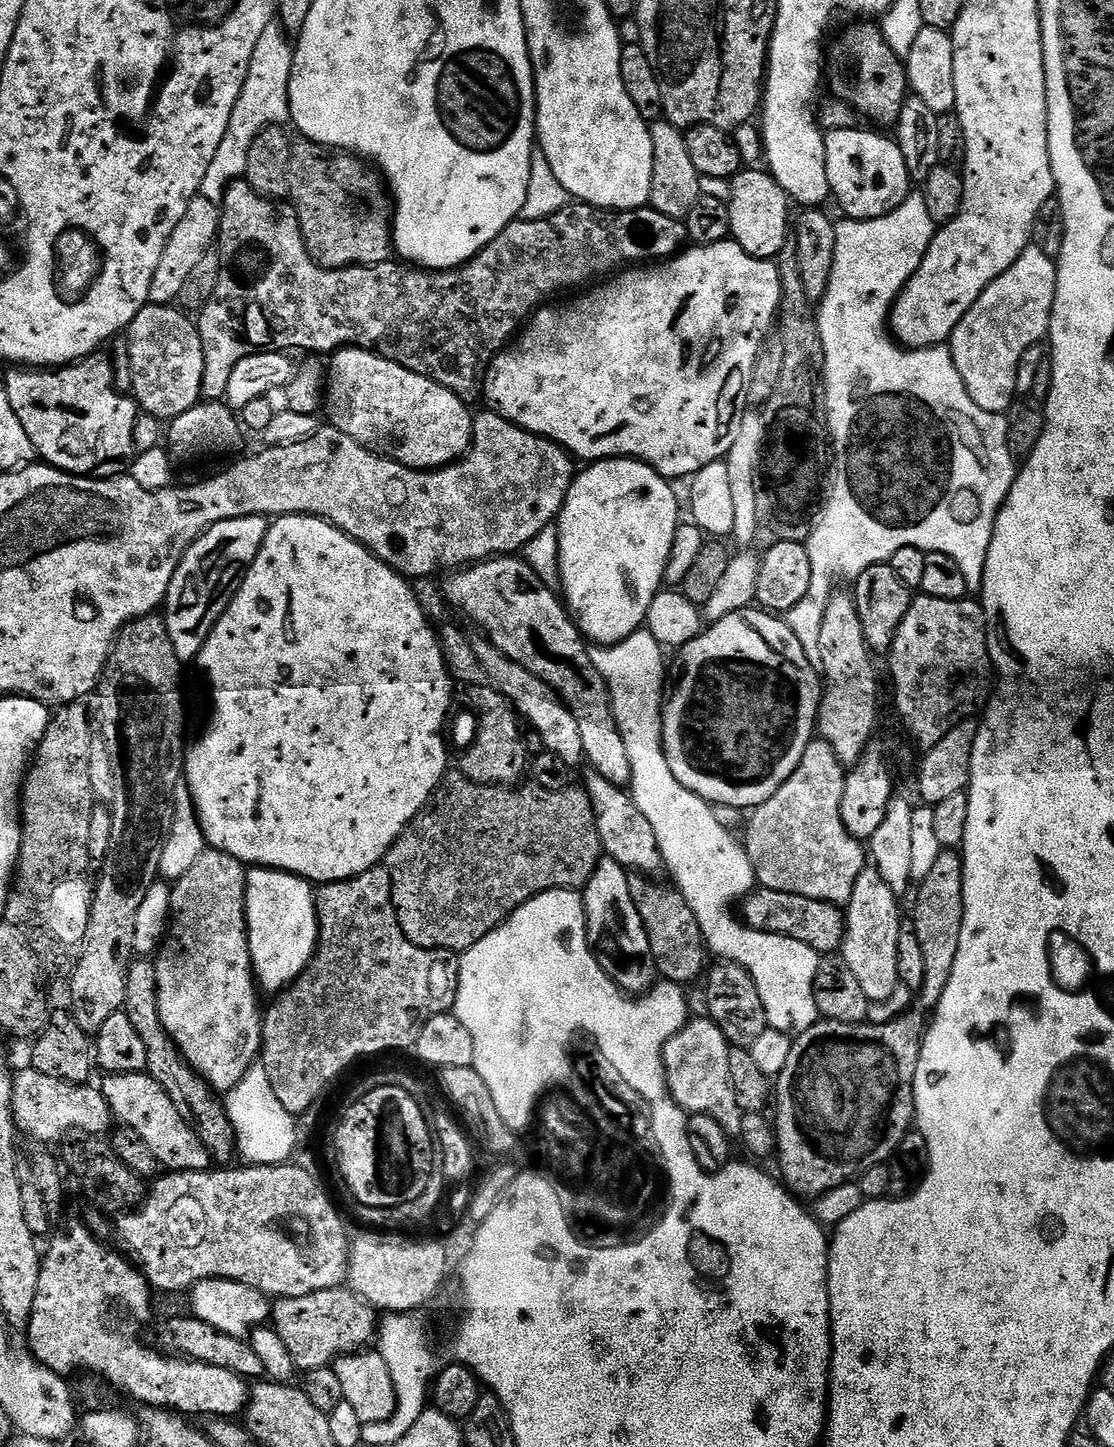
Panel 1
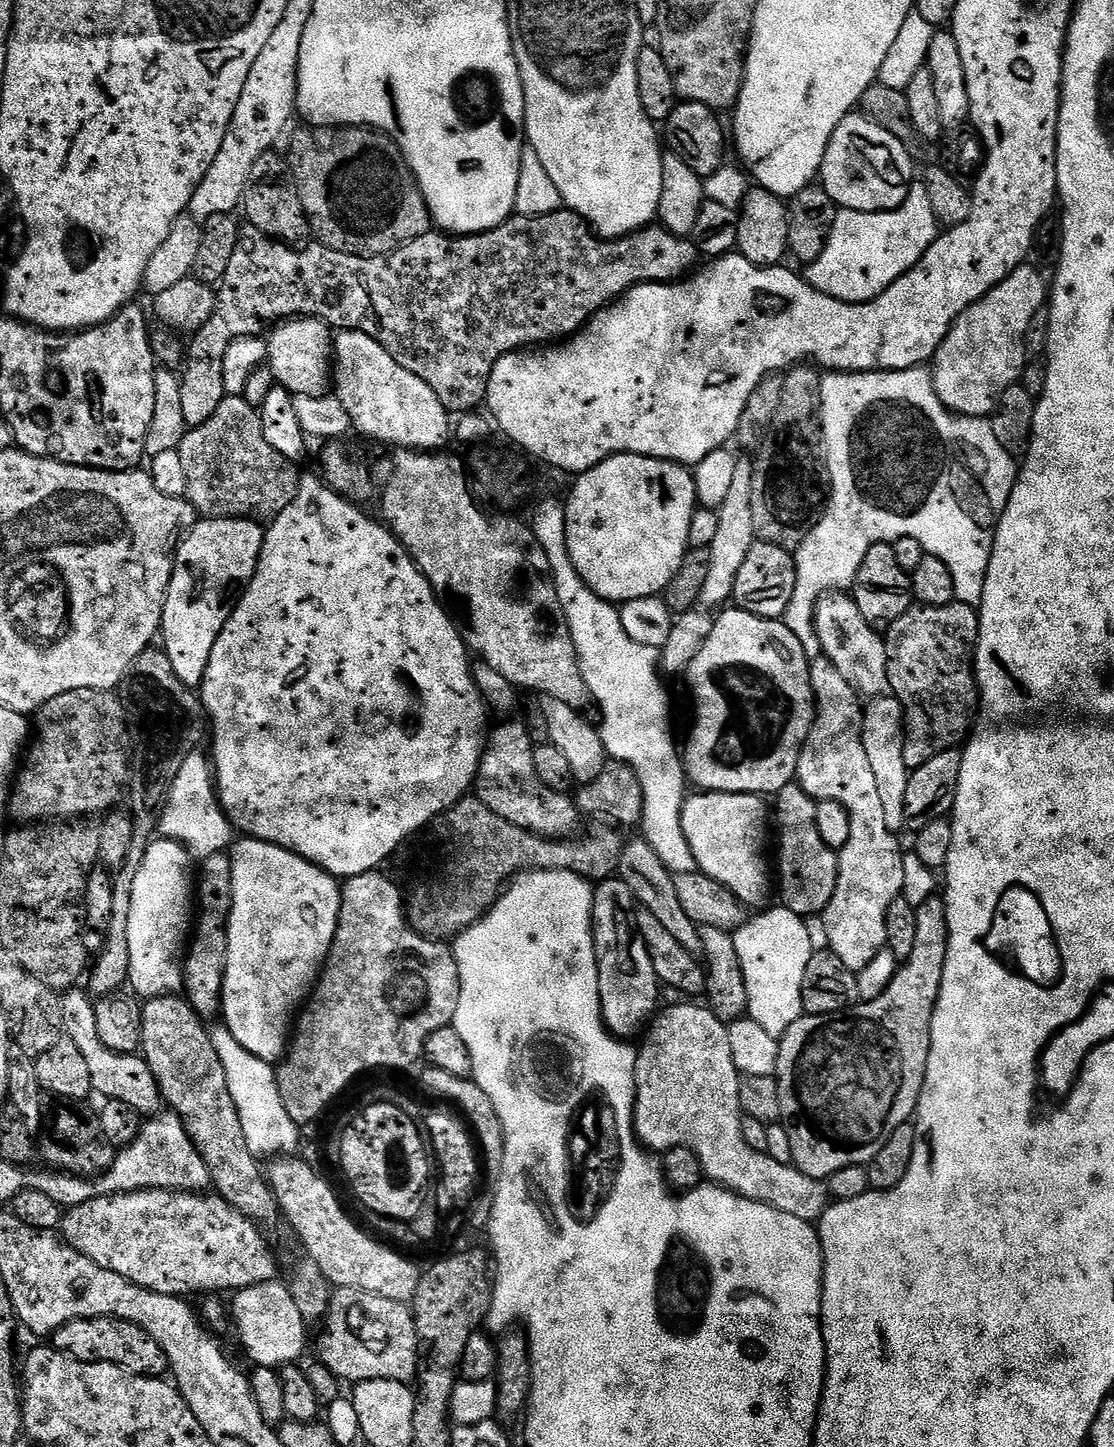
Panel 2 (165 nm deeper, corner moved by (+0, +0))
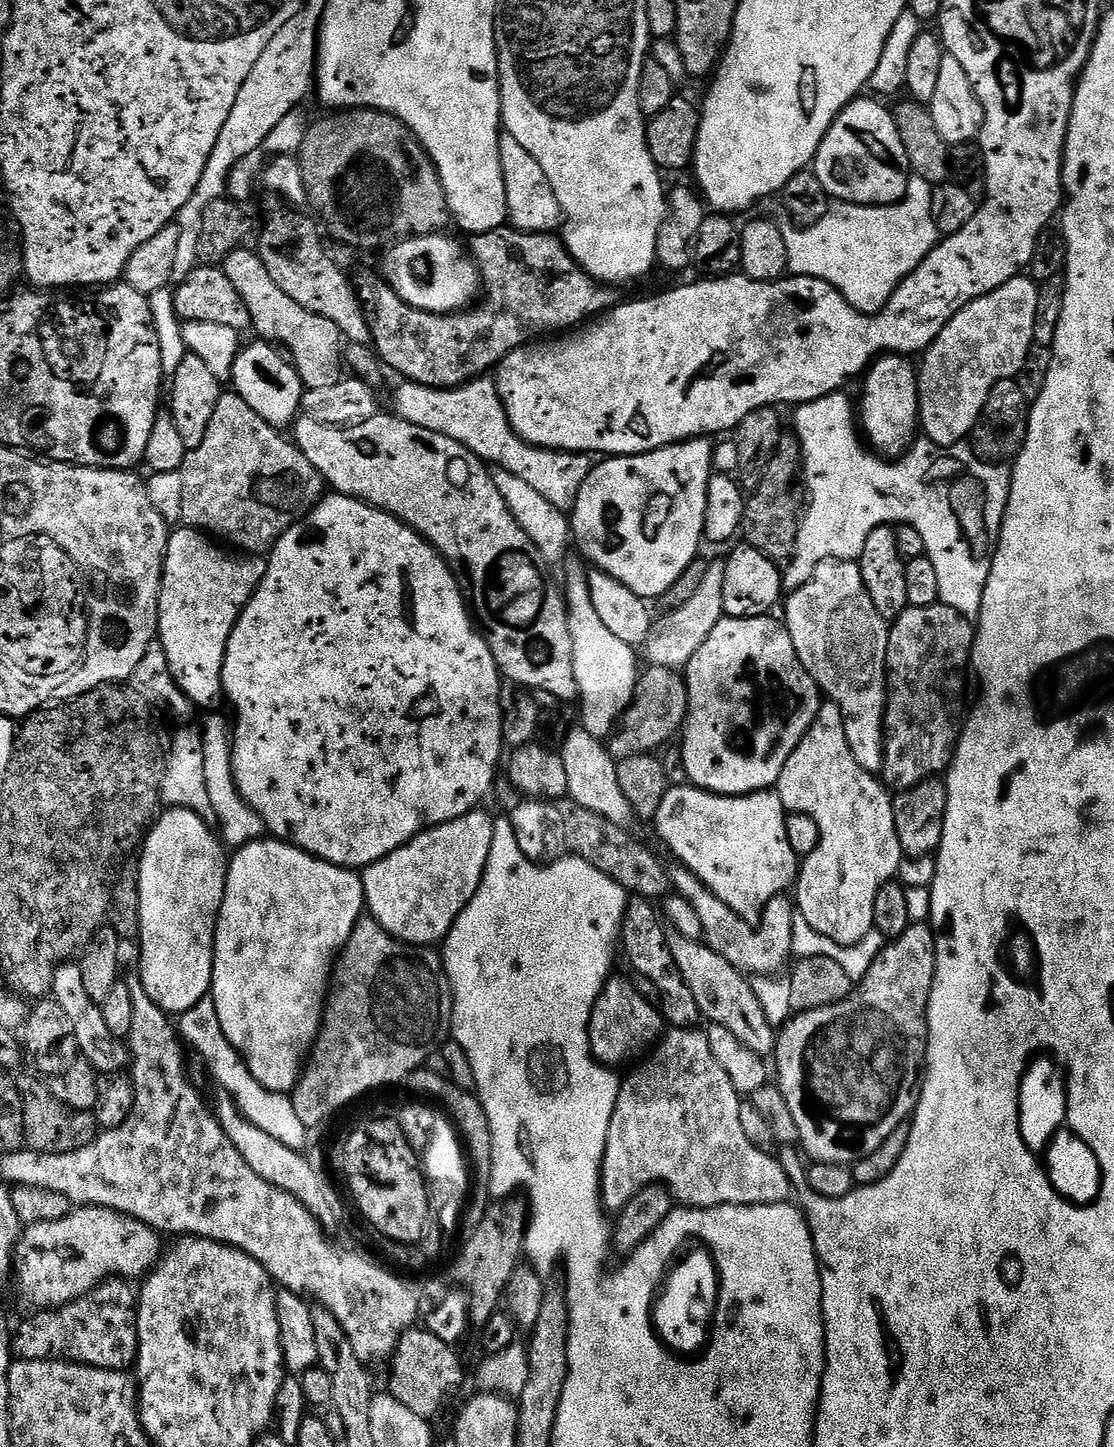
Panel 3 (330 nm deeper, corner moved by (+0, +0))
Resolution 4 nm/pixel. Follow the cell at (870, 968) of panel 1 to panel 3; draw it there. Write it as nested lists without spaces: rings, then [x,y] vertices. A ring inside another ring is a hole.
[[[831,702],[821,703],[810,730],[798,742],[794,754],[786,758],[782,774],[774,786],[789,813],[806,814],[818,822],[820,844],[814,854],[803,857],[800,874],[794,885],[794,904],[798,915],[806,918],[818,934],[838,942],[842,946],[854,946],[874,929],[874,898],[883,884],[895,881],[900,861],[905,854],[898,842],[898,830],[894,830],[892,796],[873,773],[866,771],[854,758],[846,742],[846,726],[842,712]]]

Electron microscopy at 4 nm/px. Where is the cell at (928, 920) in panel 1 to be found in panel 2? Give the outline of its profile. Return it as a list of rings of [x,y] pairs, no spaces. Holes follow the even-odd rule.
[[[934,895],[922,906],[916,908],[916,917],[918,918],[918,934],[914,937],[914,950],[910,950],[910,958],[902,962],[902,967],[896,971],[890,986],[878,994],[878,998],[865,1000],[857,1003],[856,1007],[848,1009],[834,1016],[809,1016],[807,1014],[800,1017],[799,1020],[784,1031],[783,1036],[779,1037],[780,1049],[778,1050],[778,1066],[776,1067],[776,1081],[780,1091],[780,1105],[782,1114],[779,1123],[784,1124],[784,1136],[788,1139],[788,1152],[791,1163],[802,1174],[806,1174],[815,1180],[827,1181],[829,1176],[833,1176],[838,1170],[846,1170],[846,1166],[858,1166],[859,1164],[867,1166],[886,1146],[890,1139],[890,1134],[898,1130],[898,1126],[909,1123],[915,1117],[916,1108],[920,1105],[920,1095],[924,1089],[924,1079],[926,1078],[926,1066],[930,1058],[930,1038],[932,1037],[932,1019],[936,1003],[940,997],[940,987],[942,986],[942,970],[946,970],[946,950],[948,949],[948,923],[946,922],[946,906],[939,895]]]

